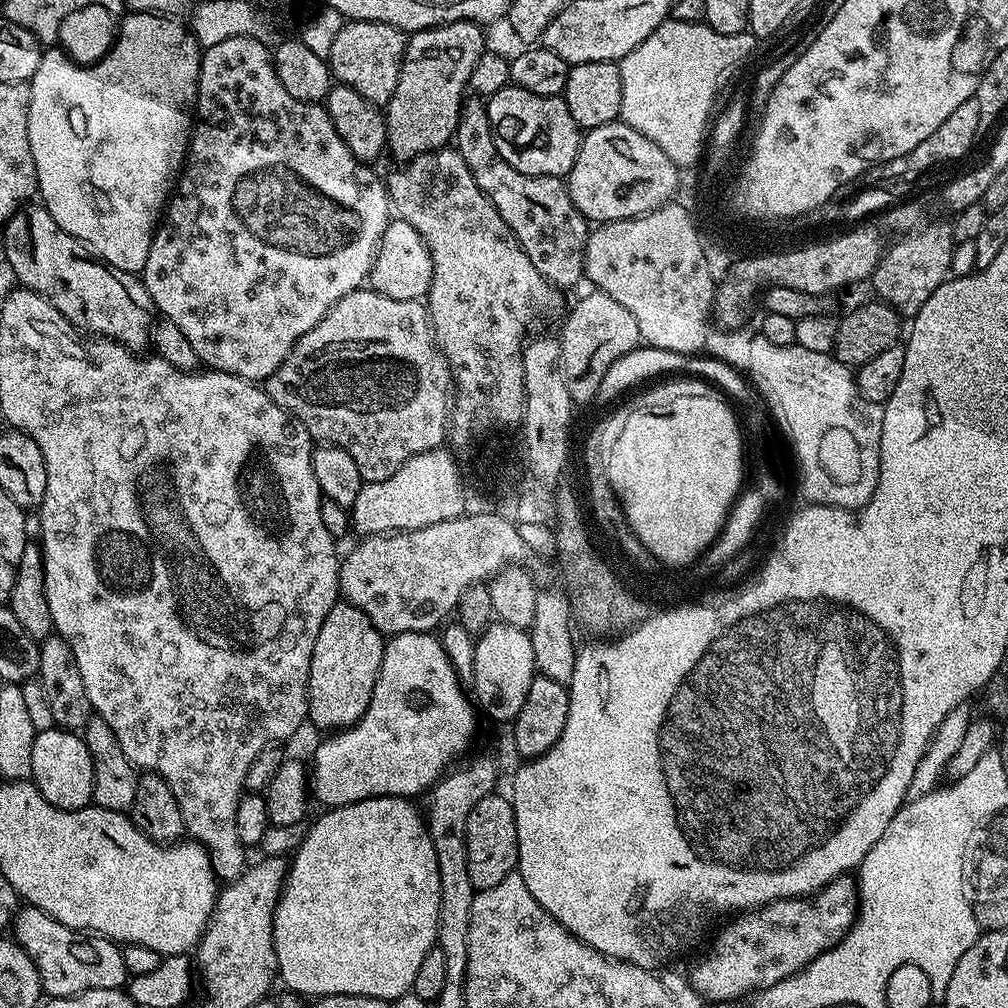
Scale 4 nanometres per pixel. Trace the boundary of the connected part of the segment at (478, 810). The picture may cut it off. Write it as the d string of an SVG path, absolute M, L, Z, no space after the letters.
M493 794L482 798L482 802L470 810L470 818L466 818L466 862L470 870L470 882L477 890L498 886L506 874L517 871L520 863L518 830L512 802L507 795Z

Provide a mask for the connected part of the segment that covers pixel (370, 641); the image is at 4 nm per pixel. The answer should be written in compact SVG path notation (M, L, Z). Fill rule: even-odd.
M338 602L326 614L314 642L308 679L308 720L316 728L339 730L358 723L370 706L384 657L385 637L358 606Z

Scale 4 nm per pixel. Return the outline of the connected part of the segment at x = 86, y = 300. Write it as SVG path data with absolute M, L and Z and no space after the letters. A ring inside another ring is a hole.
M39 203L17 210L3 228L4 256L23 287L49 300L81 333L115 340L137 354L149 347L154 305L137 273L118 270L82 250L80 241L66 234Z

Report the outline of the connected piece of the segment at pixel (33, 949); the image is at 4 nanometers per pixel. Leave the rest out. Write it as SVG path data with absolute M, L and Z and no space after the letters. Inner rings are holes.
M31 906L21 907L17 912L15 928L14 939L30 954L40 975L40 987L49 997L77 996L86 990L123 989L129 979L126 962L122 962L121 945L105 936L77 932Z

